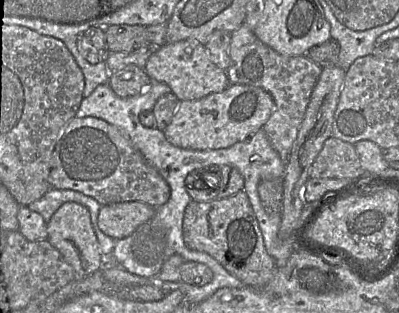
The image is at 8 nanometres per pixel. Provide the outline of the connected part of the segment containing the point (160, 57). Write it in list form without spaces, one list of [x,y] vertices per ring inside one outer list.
[[[185,40],[160,46],[148,58],[144,70],[153,82],[168,85],[179,101],[200,99],[222,92],[230,85],[226,71],[211,61],[205,45],[197,41]]]

